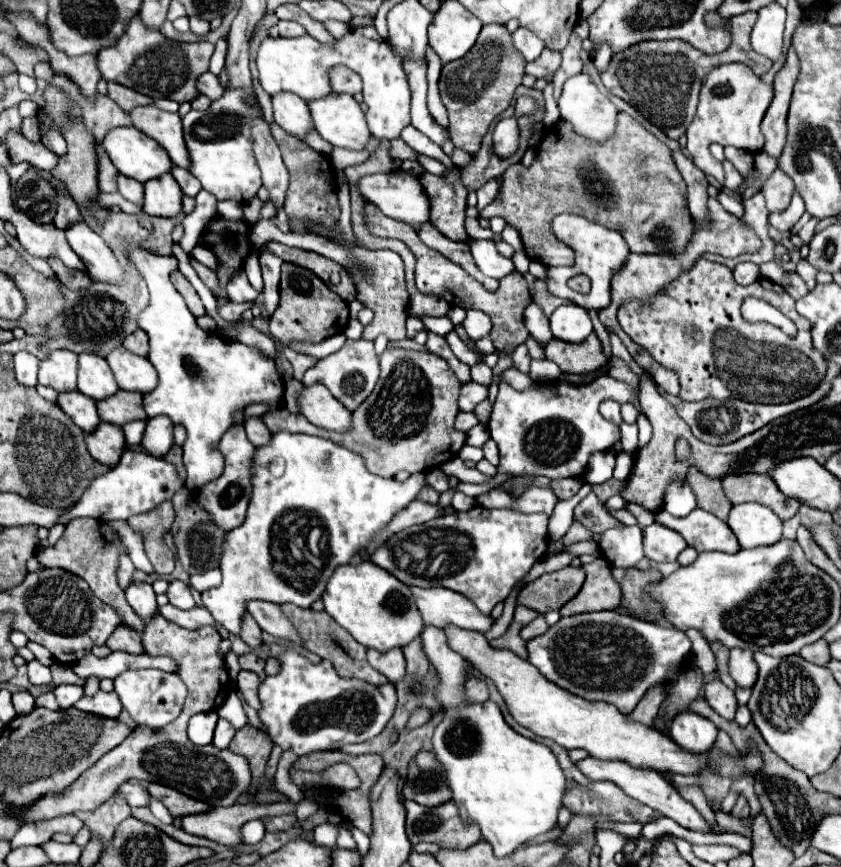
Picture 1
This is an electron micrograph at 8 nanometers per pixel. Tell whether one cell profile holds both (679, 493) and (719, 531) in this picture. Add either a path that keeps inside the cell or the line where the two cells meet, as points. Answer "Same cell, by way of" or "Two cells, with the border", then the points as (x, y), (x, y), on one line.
Two cells, with the border (663, 510), (676, 518), (683, 518), (688, 516), (697, 507)

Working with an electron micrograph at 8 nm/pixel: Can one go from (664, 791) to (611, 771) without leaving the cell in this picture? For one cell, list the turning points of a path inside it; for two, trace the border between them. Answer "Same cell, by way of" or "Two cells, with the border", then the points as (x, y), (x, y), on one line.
Same cell, by way of (638, 783)

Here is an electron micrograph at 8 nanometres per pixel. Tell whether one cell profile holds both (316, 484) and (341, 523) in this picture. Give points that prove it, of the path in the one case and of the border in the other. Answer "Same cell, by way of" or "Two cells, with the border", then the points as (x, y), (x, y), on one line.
Same cell, by way of (344, 505)

